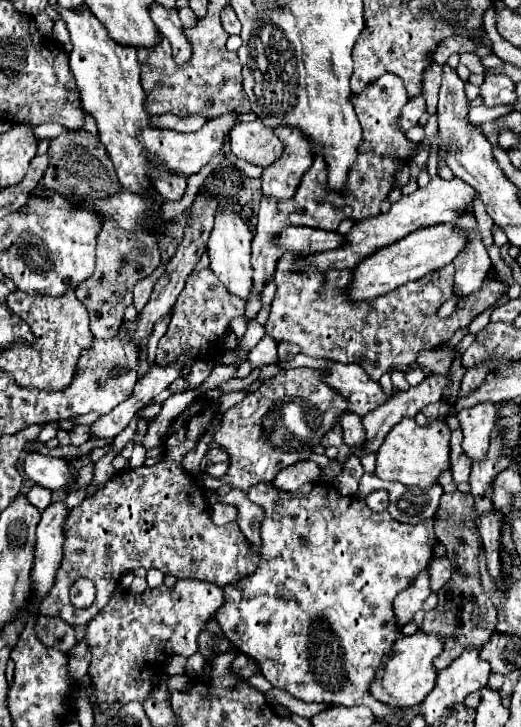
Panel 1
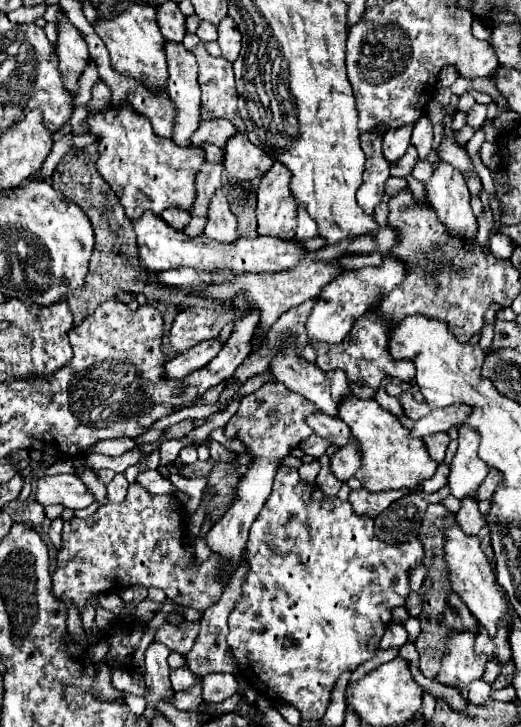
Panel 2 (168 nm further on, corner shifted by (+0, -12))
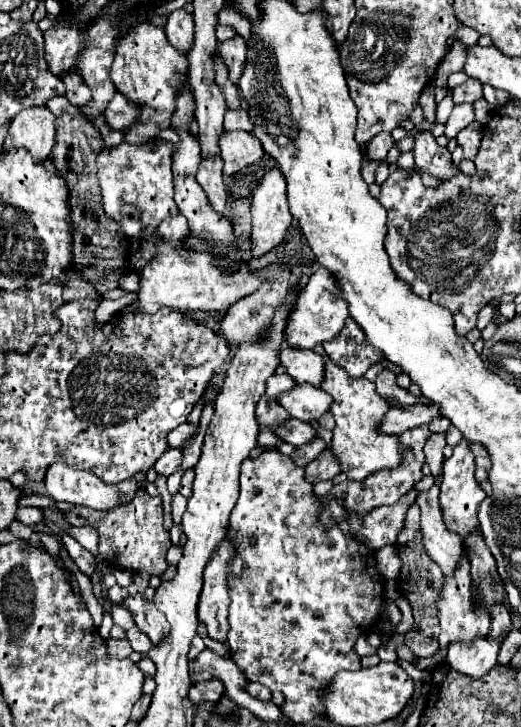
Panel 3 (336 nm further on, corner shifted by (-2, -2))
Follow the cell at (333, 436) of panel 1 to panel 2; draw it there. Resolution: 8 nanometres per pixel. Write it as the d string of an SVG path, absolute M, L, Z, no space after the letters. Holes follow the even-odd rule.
M312 434L308 440L304 440L304 442L300 444L300 450L304 450L306 454L310 454L310 456L314 456L314 458L320 458L320 456L326 454L326 450L330 448L330 444L332 444L330 440L324 440L324 438Z

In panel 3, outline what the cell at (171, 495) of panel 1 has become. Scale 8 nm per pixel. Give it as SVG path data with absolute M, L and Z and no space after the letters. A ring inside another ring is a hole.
M140 492L136 496L136 500L132 500L130 504L124 504L124 506L118 506L110 512L98 512L98 510L74 506L70 512L66 512L66 520L68 520L70 526L92 526L92 528L98 530L98 534L100 534L100 556L104 556L104 560L112 568L120 566L124 570L134 570L134 572L146 570L148 574L156 574L156 576L164 574L164 570L168 568L166 552L172 546L172 542L170 542L168 532L162 526L162 498L160 496L152 498L148 492Z

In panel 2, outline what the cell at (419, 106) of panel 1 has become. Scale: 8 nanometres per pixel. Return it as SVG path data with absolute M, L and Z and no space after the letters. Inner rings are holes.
M396 128L396 132L386 132L382 142L382 154L390 162L396 162L398 158L404 156L410 144L410 136L412 136L412 128Z

